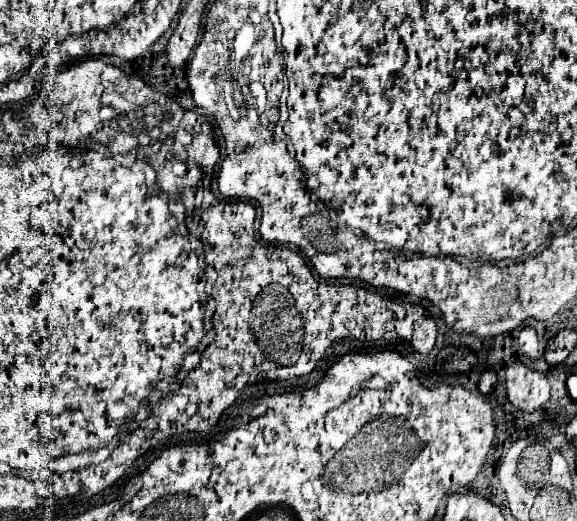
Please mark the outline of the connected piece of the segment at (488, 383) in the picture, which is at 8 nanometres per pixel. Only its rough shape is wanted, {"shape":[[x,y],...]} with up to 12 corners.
{"shape":[[484,371],[477,384],[485,395],[497,385],[495,371]]}

